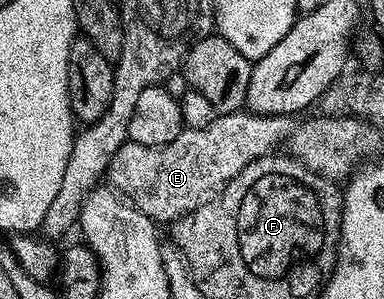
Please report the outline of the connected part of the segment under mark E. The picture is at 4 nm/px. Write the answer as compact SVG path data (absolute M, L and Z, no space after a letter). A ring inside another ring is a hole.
M239 112L237 114L220 114L214 117L208 128L195 130L182 129L176 140L167 146L145 146L127 140L112 156L108 171L108 182L115 191L131 206L135 206L144 216L153 218L155 223L173 224L177 218L182 218L192 212L198 205L206 201L215 192L232 181L241 170L255 162L257 158L265 158L276 146L281 147L289 138L292 122L285 114L280 116L264 116Z

